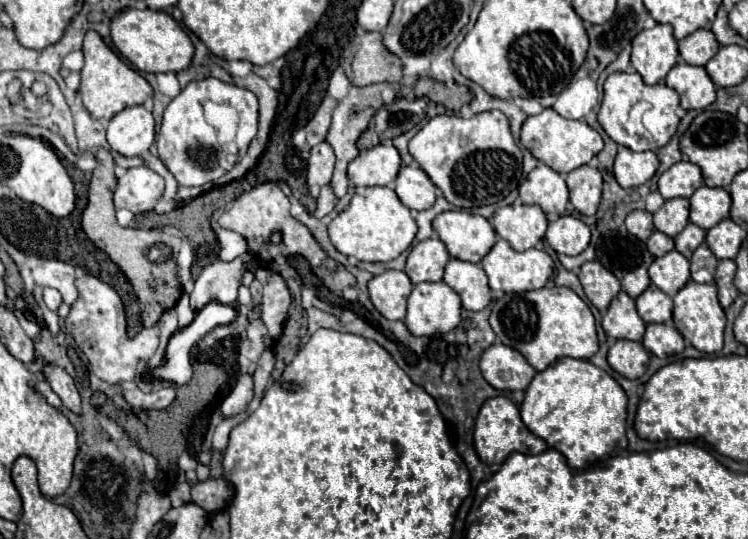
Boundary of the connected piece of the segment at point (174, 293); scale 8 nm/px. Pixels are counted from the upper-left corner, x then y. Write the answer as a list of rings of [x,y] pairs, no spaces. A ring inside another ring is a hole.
[[[97,150],[97,166],[89,184],[89,204],[81,218],[81,228],[87,238],[103,250],[127,276],[131,282],[139,302],[141,316],[145,318],[145,326],[151,326],[159,320],[163,310],[173,308],[181,296],[181,286],[177,280],[177,254],[181,248],[181,238],[169,230],[125,230],[115,220],[113,208],[113,190],[115,190],[115,174],[113,174],[113,156],[105,150]],[[149,250],[149,258],[147,258]],[[149,278],[157,280],[157,288],[149,288]]]

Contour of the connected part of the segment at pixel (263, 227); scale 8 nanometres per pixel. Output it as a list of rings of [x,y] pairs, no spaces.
[[[265,182],[265,184],[259,184],[257,188],[241,194],[229,208],[225,208],[221,214],[219,214],[219,226],[221,228],[227,228],[227,230],[233,230],[233,232],[239,232],[247,238],[249,242],[249,248],[251,252],[259,258],[259,248],[267,248],[269,246],[269,238],[273,232],[281,232],[283,236],[283,244],[273,244],[273,254],[283,254],[285,260],[287,260],[287,254],[299,254],[303,256],[313,272],[317,274],[317,278],[331,290],[331,292],[339,292],[343,290],[345,286],[355,286],[355,276],[351,272],[345,270],[345,266],[341,266],[339,262],[331,260],[317,244],[317,240],[311,236],[311,232],[307,232],[307,226],[303,226],[299,220],[295,220],[291,214],[289,214],[289,200],[287,196],[281,192],[281,188],[273,182]]]

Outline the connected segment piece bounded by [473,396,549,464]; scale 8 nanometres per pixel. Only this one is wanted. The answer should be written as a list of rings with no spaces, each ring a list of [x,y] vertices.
[[[497,396],[497,398],[489,398],[481,410],[479,416],[475,420],[475,432],[473,432],[473,440],[475,440],[475,450],[481,462],[485,464],[503,464],[503,460],[511,454],[511,452],[523,452],[523,454],[539,454],[545,452],[549,446],[545,444],[545,440],[537,438],[535,434],[531,434],[527,430],[527,426],[523,424],[517,406],[505,398],[505,396]]]

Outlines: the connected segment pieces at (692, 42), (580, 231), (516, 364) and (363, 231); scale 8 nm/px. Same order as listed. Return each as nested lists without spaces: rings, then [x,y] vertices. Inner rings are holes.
[[[697,30],[679,42],[679,54],[687,64],[705,66],[719,50],[719,44],[711,30]]]
[[[559,216],[553,222],[549,222],[545,238],[557,254],[575,256],[587,248],[591,232],[589,232],[587,224],[581,222],[579,218]]]
[[[493,344],[481,354],[483,378],[497,390],[525,390],[535,376],[535,368],[505,344]]]
[[[394,181],[387,186],[357,188],[349,206],[331,220],[327,228],[329,238],[341,254],[355,256],[361,262],[389,262],[411,246],[417,234],[417,224],[409,208],[397,198],[393,185]]]

